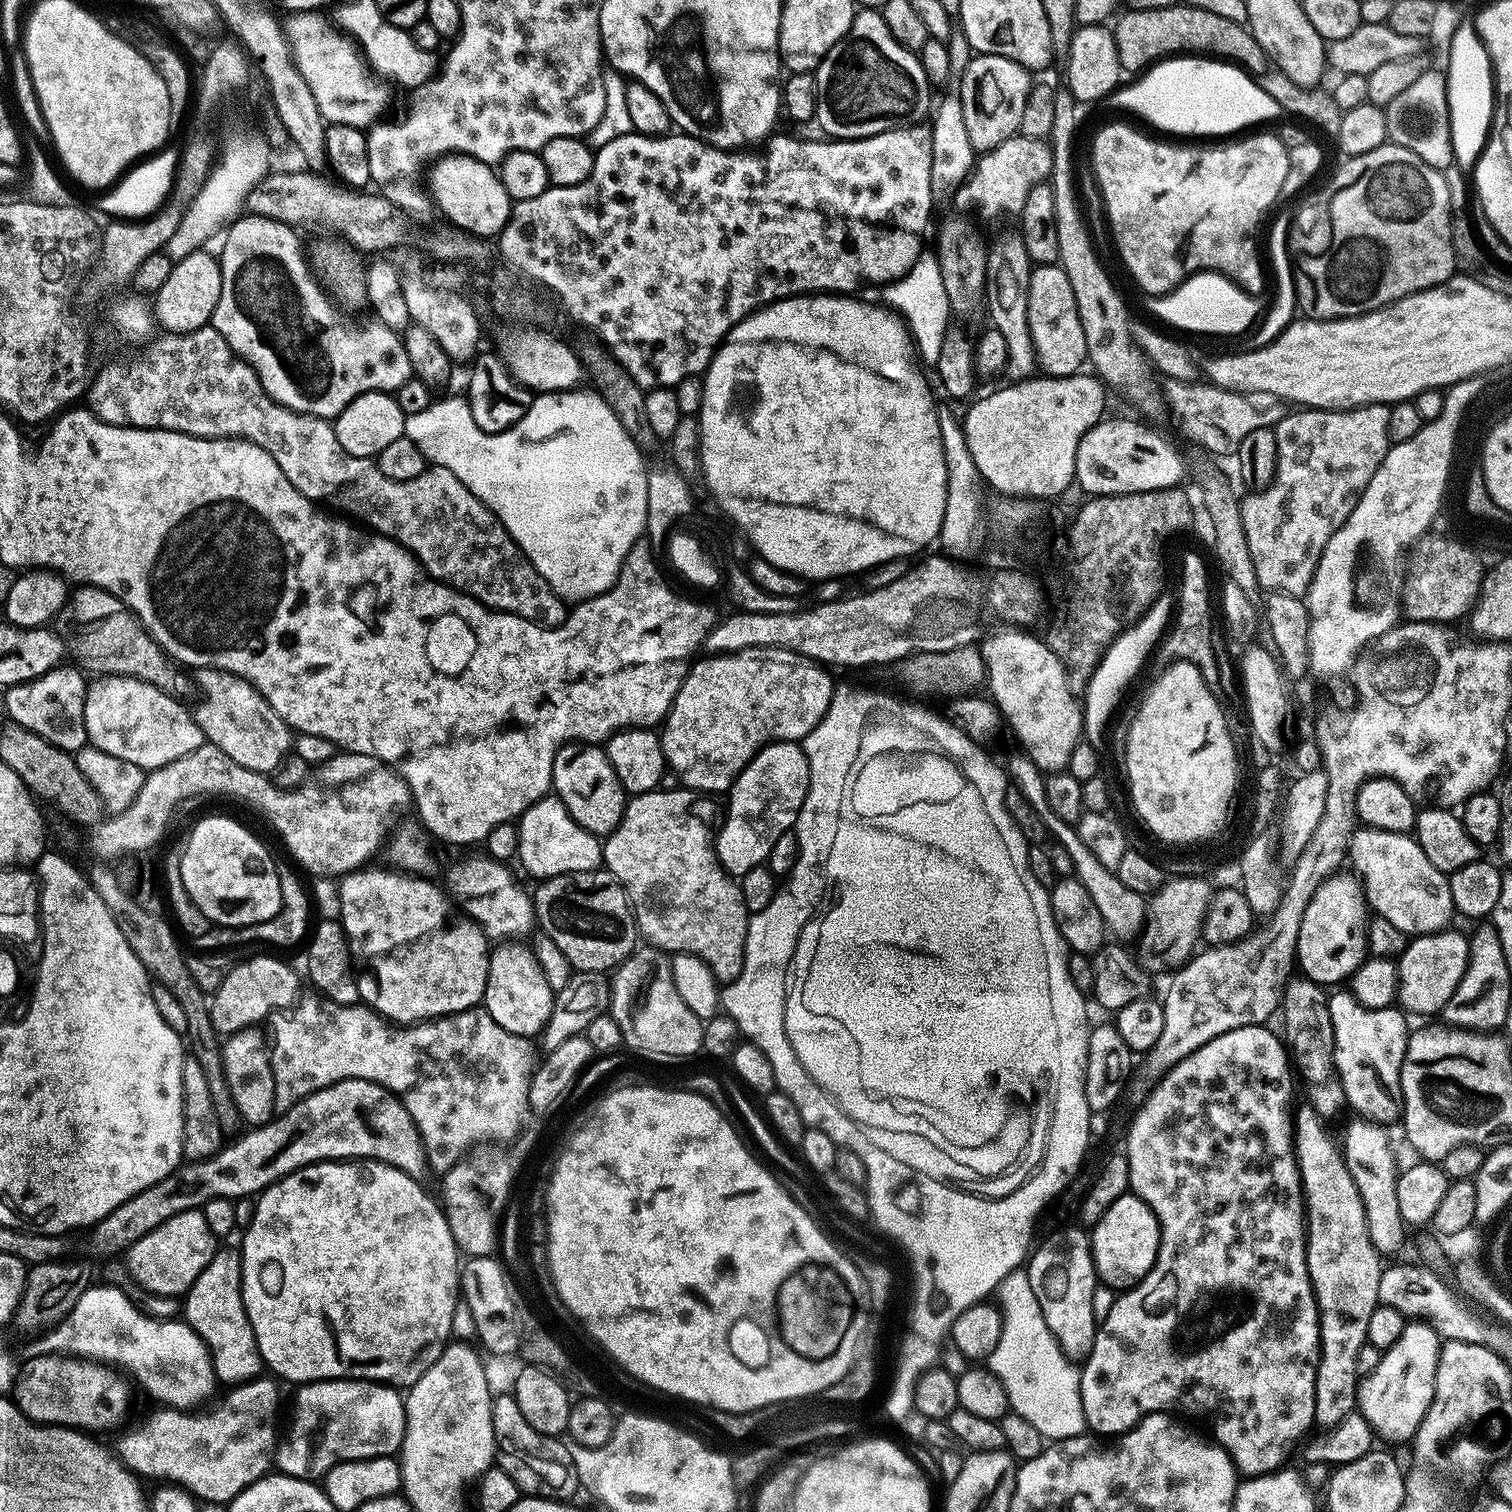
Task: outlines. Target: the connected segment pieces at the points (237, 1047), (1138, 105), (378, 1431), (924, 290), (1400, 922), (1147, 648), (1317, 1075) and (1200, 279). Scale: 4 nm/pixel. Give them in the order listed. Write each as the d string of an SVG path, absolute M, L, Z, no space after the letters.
M259 1027L244 1028L233 1032L223 1041L220 1053L224 1059L224 1077L230 1086L239 1119L244 1119L248 1126L267 1124L273 1119L274 1106L274 1070L266 1036Z
M1179 56L1179 57L1169 57L1158 63L1151 65L1136 82L1132 83L1130 86L1121 87L1114 92L1110 98L1110 102L1124 110L1134 112L1140 117L1144 118L1146 121L1150 122L1154 127L1164 131L1170 132L1172 134L1184 134L1186 136L1220 136L1216 138L1222 138L1224 134L1232 134L1238 130L1242 130L1248 127L1251 123L1258 124L1260 122L1266 122L1272 120L1282 114L1282 109L1277 104L1276 100L1270 96L1249 73L1245 72L1242 68L1238 67L1227 61L1221 61L1214 58L1203 58L1200 56Z
M313 1380L296 1391L296 1417L288 1441L276 1450L275 1463L285 1476L319 1481L341 1460L396 1456L404 1444L404 1396L395 1387L371 1380Z
M920 255L901 280L893 280L883 285L882 292L885 300L883 303L904 321L919 359L924 359L928 366L935 366L942 354L946 334L950 331L948 319L953 319L954 316L952 304L946 294L939 259L935 255Z
M1360 826L1351 834L1346 856L1350 862L1352 859L1352 864L1356 867L1354 872L1363 887L1367 907L1375 915L1386 918L1386 922L1394 922L1398 930L1402 930L1412 938L1427 936L1430 932L1438 932L1449 927L1448 919L1454 916L1454 909L1448 876L1439 872L1434 862L1426 858L1422 846L1417 844L1411 835L1402 832L1383 832L1377 828Z
M1162 592L1138 620L1127 625L1119 633L1113 643L1109 645L1097 668L1095 668L1095 672L1088 682L1088 687L1085 689L1082 702L1083 733L1087 742L1094 747L1101 745L1102 734L1108 720L1120 702L1121 691L1133 680L1152 648L1155 644L1157 647L1163 634L1167 631L1175 606L1175 597L1168 595L1168 592Z
M1300 974L1289 979L1282 988L1283 1039L1290 1049L1297 1071L1312 1084L1324 1084L1333 1079L1334 1022L1330 1018L1329 993L1307 976Z
M1207 271L1188 277L1172 292L1155 297L1149 303L1160 319L1176 328L1204 334L1238 334L1247 333L1257 321L1258 306L1255 300L1253 295L1227 277Z

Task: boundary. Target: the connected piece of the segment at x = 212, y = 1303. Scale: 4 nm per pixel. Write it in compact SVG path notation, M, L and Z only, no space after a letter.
M221 1247L216 1251L206 1270L202 1270L202 1274L198 1274L196 1281L189 1286L183 1300L183 1319L204 1340L212 1356L212 1369L221 1385L243 1384L257 1379L265 1371L266 1365L242 1298L242 1266L240 1253L235 1247Z

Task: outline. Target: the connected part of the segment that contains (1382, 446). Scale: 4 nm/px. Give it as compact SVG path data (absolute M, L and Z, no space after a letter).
M1366 404L1363 408L1343 410L1292 410L1275 425L1278 442L1276 476L1265 492L1244 496L1240 505L1241 524L1245 528L1253 572L1262 589L1289 592L1299 597L1307 593L1322 558L1322 550L1326 550L1326 542L1330 542L1346 518L1350 518L1358 498L1386 458L1390 447L1389 426L1390 407L1386 404Z

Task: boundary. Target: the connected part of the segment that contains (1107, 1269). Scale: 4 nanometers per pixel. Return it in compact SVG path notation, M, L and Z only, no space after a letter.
M1135 1194L1118 1198L1118 1202L1114 1202L1114 1206L1102 1214L1090 1235L1099 1283L1109 1284L1115 1290L1127 1290L1133 1284L1138 1284L1154 1266L1160 1249L1160 1223L1148 1203Z

